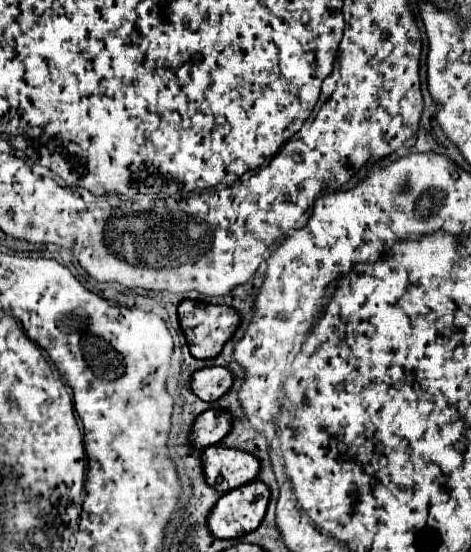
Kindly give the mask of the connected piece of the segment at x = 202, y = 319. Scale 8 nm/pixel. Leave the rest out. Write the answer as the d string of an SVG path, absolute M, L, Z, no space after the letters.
M182 300L178 318L190 354L200 360L216 358L240 324L240 314L236 310L198 300Z

